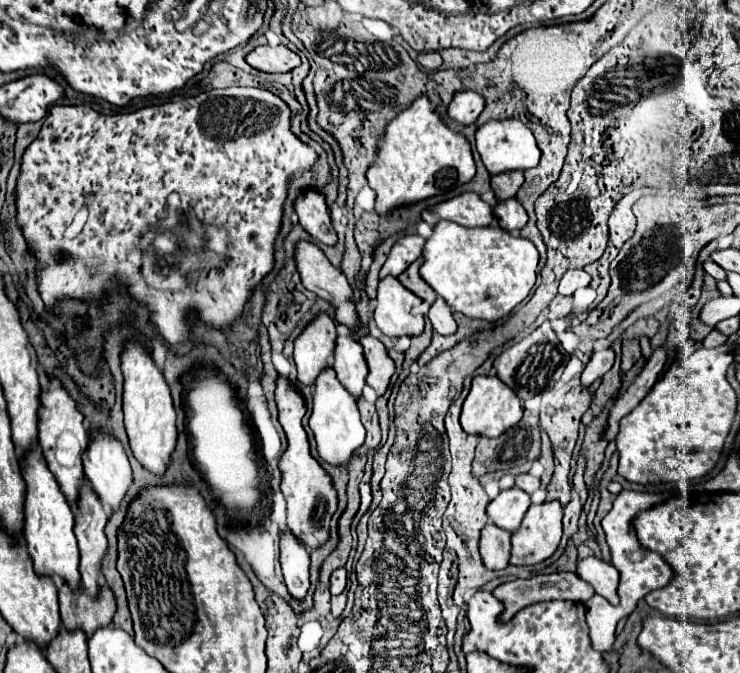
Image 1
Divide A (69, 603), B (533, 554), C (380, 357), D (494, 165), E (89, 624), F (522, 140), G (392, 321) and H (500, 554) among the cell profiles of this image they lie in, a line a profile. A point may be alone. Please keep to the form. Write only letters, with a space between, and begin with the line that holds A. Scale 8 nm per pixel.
A E
B
C
D F
G
H

